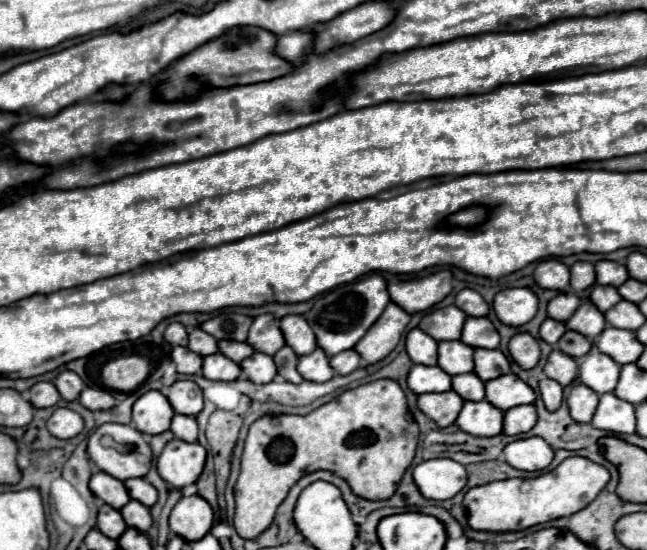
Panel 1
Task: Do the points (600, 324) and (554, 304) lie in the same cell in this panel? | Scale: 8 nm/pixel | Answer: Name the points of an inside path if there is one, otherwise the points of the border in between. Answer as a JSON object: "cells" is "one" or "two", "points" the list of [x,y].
{"cells":"two","points":[[566,323],[566,320],[580,307],[581,301]]}

